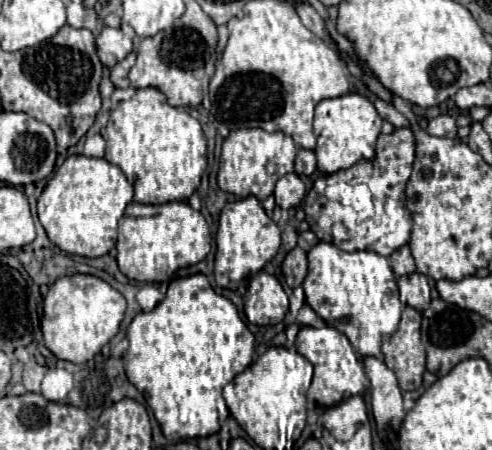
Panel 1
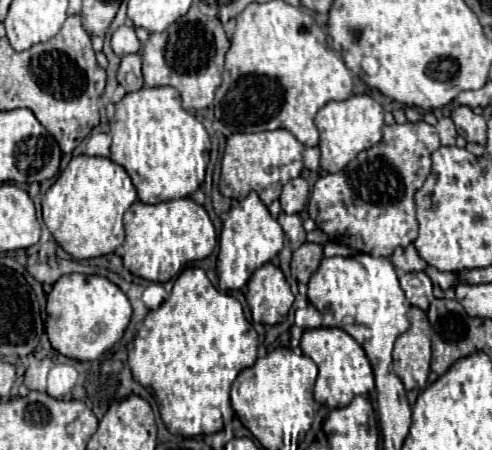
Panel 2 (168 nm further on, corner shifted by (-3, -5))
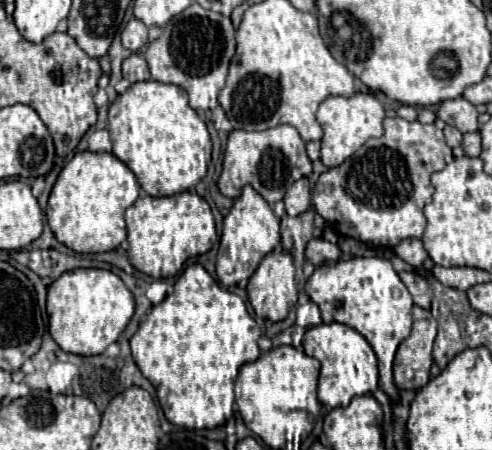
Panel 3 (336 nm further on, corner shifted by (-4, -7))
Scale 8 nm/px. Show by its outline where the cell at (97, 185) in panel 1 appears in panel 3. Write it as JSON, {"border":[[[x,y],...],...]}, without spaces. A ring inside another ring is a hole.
{"border":[[[81,151],[59,173],[47,205],[47,223],[59,243],[75,253],[105,253],[117,249],[125,239],[125,209],[139,197],[133,171],[113,153]]]}

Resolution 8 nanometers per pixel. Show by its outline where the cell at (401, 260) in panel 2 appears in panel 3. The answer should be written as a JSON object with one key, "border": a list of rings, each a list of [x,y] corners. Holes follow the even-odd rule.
{"border":[[[403,239],[395,249],[393,253],[397,257],[401,257],[405,263],[413,265],[413,267],[421,267],[423,261],[429,257],[427,251],[423,249],[423,243],[421,239]]]}

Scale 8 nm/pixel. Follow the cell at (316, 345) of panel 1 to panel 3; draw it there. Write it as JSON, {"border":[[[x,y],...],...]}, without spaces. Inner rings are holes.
{"border":[[[321,323],[317,327],[307,329],[303,337],[303,349],[307,355],[315,357],[321,363],[317,397],[329,409],[347,407],[355,395],[367,395],[377,389],[377,357],[367,339],[359,335],[355,329],[341,323]]]}

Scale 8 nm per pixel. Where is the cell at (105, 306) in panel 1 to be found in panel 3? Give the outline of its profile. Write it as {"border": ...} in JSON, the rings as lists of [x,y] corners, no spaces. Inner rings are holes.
{"border":[[[75,269],[63,273],[48,287],[49,333],[65,351],[83,357],[101,355],[129,325],[135,301],[125,283],[107,269]]]}

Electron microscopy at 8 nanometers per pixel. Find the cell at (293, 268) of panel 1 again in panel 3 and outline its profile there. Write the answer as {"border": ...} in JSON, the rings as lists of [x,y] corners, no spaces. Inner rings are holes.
{"border":[[[311,239],[305,247],[305,261],[315,267],[319,267],[327,261],[337,261],[339,255],[341,255],[341,249],[323,239]]]}

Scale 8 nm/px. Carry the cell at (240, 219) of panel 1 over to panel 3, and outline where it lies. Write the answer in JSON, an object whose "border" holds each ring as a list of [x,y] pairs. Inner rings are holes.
{"border":[[[245,187],[241,197],[233,203],[229,215],[223,221],[221,247],[217,253],[217,277],[221,285],[233,287],[233,285],[239,285],[241,281],[247,281],[259,267],[261,259],[267,253],[275,251],[279,245],[281,245],[279,219],[275,217],[267,201],[253,187]]]}

